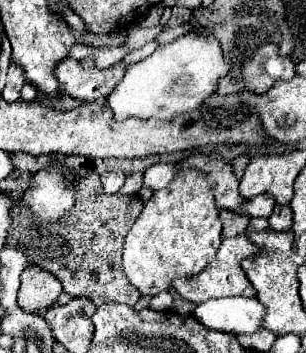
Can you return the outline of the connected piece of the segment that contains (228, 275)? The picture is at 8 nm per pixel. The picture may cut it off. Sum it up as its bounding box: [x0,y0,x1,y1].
[172,236,262,304]

